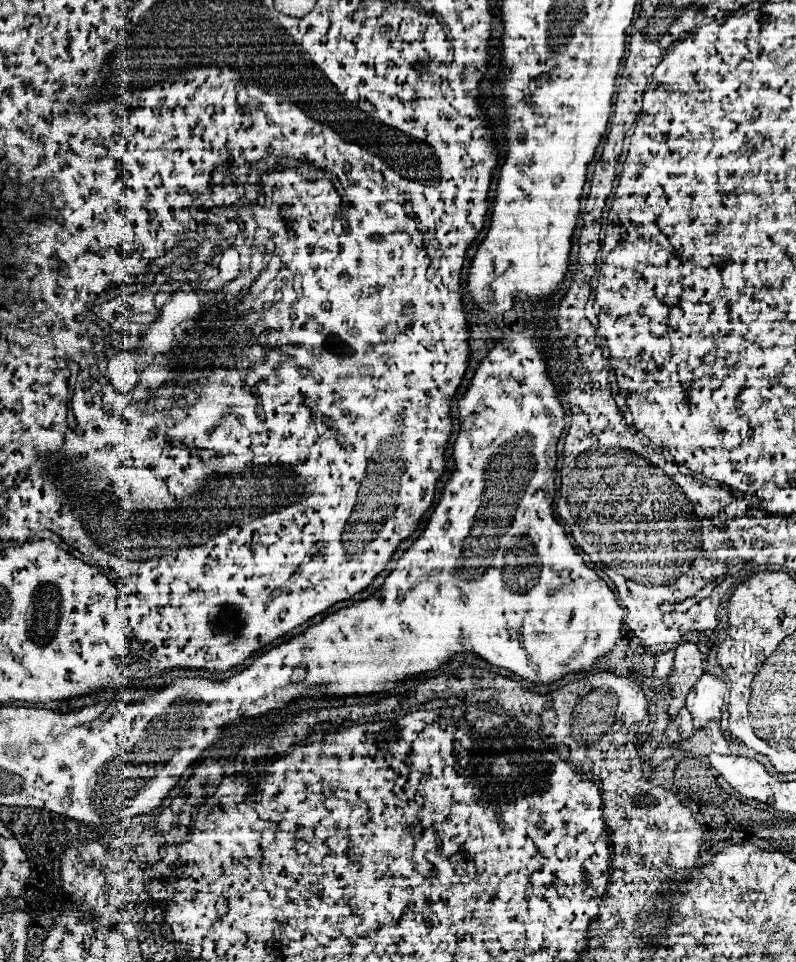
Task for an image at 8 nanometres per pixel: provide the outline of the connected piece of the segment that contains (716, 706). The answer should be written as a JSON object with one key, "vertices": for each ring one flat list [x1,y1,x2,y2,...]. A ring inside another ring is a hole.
{"vertices":[[704,673,686,697,686,707,692,715,694,729,706,729,710,721,720,721,726,687,718,687,718,677]]}

